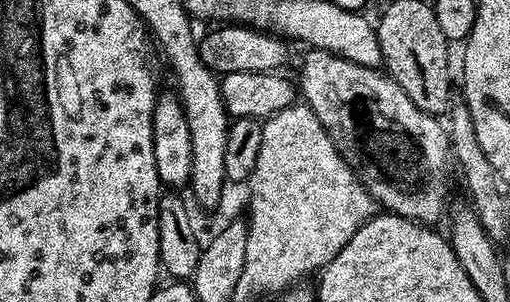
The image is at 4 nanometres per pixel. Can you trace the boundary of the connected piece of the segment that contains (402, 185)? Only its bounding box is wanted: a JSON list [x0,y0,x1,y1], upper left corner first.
[297,48,453,224]

